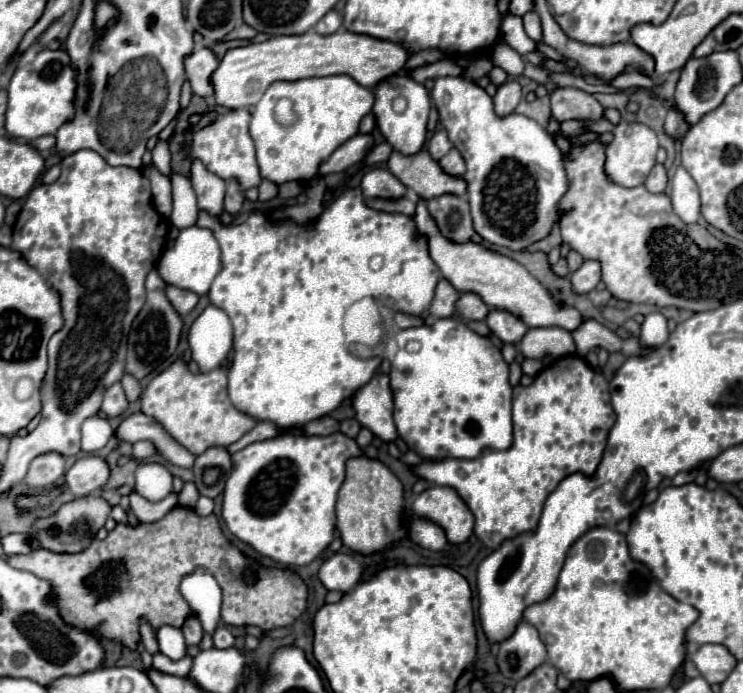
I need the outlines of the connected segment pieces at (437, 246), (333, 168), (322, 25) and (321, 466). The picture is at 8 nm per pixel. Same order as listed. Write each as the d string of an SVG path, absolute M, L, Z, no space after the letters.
M418 201L416 203L416 213L414 213L414 223L416 223L416 231L418 235L426 237L428 243L428 253L430 259L438 265L442 277L458 291L472 291L478 293L484 303L492 309L504 309L510 311L514 315L518 315L526 327L562 327L572 331L574 327L580 325L582 317L576 309L558 303L558 299L554 299L548 289L534 279L520 263L512 261L506 255L500 255L492 249L482 247L480 243L454 243L450 239L446 239L440 231L438 225L434 223L434 217L428 213L426 201Z
M362 133L354 135L342 147L338 147L338 151L334 151L334 155L330 155L330 159L326 163L322 163L320 175L342 173L342 171L350 169L352 165L360 163L370 153L372 147L374 147L372 135L362 135Z
M334 9L328 11L314 27L314 31L320 33L320 35L330 35L330 33L336 33L340 29L342 29L342 15L338 11L334 11Z
M342 433L328 437L282 435L276 439L252 443L234 453L234 475L230 475L230 483L226 483L222 519L240 541L252 545L258 553L284 565L308 565L334 539L334 507L338 489L344 481L344 463L346 459L360 453L362 449L356 445L356 441Z

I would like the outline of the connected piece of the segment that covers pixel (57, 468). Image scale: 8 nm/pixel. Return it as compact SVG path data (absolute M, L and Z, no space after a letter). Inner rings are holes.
M46 453L30 463L26 473L28 487L50 487L64 475L64 457L58 453Z

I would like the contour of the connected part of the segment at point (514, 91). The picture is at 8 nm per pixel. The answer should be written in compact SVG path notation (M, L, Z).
M506 81L498 87L498 93L494 95L494 109L498 115L510 115L514 113L516 105L522 99L522 87L518 81Z

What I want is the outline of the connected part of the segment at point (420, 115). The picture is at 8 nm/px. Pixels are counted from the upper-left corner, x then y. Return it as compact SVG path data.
M390 75L374 85L374 117L380 133L386 137L386 141L394 147L394 151L402 155L418 153L426 141L426 123L430 113L430 91L416 83L410 75Z

